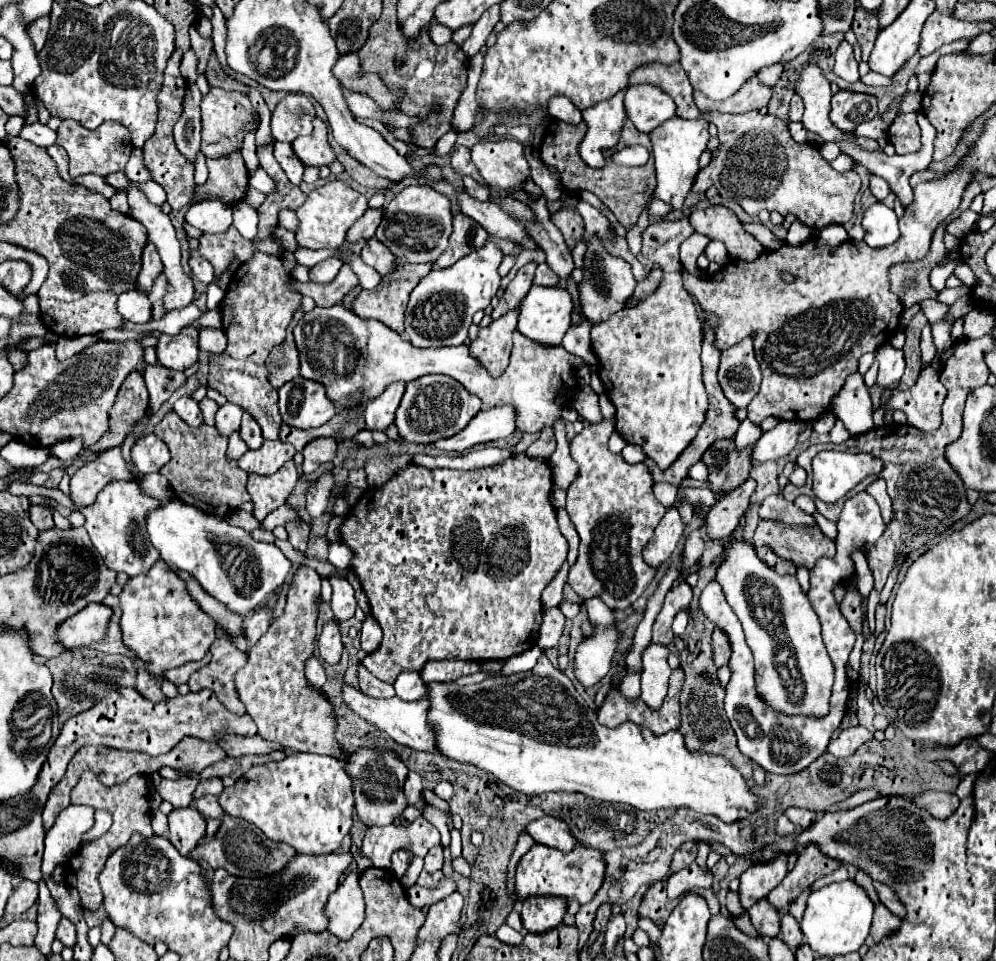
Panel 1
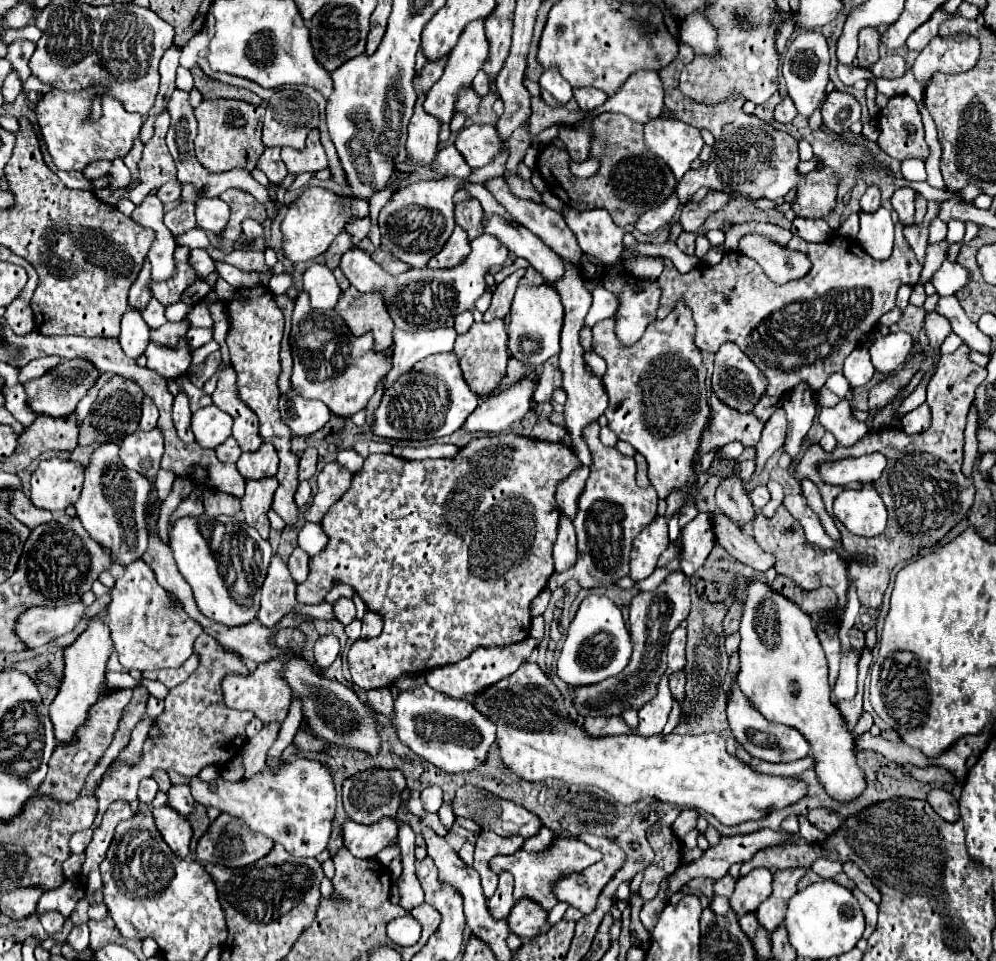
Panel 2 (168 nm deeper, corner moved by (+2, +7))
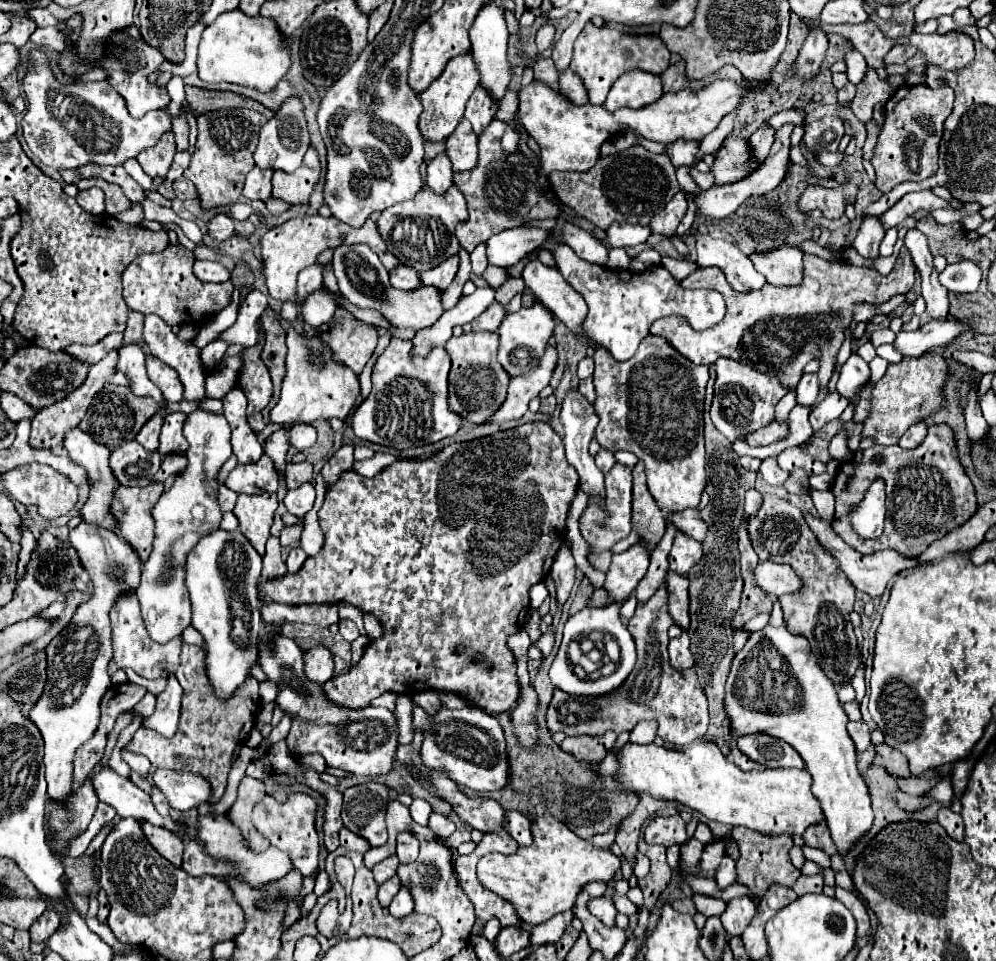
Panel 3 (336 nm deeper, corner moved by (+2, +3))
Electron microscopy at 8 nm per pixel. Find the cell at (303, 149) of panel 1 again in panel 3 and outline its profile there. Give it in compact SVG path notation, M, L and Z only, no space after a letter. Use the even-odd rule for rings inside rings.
M309 146L303 164L299 170L287 174L283 170L275 170L273 174L273 196L281 198L289 204L305 204L319 182L321 176L321 164L317 158L317 150Z

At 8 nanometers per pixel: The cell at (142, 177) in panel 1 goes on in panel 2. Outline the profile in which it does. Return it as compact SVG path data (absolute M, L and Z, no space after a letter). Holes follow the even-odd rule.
M121 158L113 160L113 166L111 166L111 170L109 170L105 176L109 178L109 186L107 186L109 190L125 188L125 186L131 182L131 178L129 178L129 170L127 170L127 166L123 164Z

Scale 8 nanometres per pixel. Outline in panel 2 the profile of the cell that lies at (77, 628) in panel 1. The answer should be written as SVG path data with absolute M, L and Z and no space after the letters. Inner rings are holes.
M81 602L57 606L57 608L45 608L35 606L29 608L17 618L17 638L27 648L39 648L47 642L51 642L57 636L63 636L75 628L75 624L81 620L85 606Z

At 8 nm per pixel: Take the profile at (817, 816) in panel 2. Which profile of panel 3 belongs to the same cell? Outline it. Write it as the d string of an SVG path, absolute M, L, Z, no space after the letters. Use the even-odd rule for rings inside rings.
M825 820L819 822L819 824L815 824L815 826L809 826L809 828L803 832L803 840L805 840L805 844L809 844L809 846L815 846L815 848L825 850L829 856L837 854L837 846L835 846L833 840L831 840L831 832L829 832Z

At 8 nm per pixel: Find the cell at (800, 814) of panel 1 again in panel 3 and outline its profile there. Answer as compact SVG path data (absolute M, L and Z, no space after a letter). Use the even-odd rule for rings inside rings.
M803 846L803 854L805 854L805 858L807 860L813 860L813 862L817 862L819 866L823 866L823 868L829 868L831 866L831 858L821 850L821 848L811 848L811 846Z

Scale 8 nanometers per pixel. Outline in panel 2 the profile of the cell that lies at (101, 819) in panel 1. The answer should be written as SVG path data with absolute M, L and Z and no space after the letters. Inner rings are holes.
M201 634L197 642L193 644L193 652L199 654L199 668L177 688L173 688L165 698L165 710L161 718L155 720L155 726L159 730L157 738L147 738L143 744L143 754L137 764L117 764L119 758L113 760L109 770L103 776L101 786L97 788L97 800L99 800L99 812L91 828L85 832L73 834L69 846L71 852L85 852L87 844L91 842L93 828L101 824L101 818L111 802L123 800L133 804L137 800L137 788L139 782L153 774L153 770L175 770L183 776L197 776L205 766L225 766L247 742L245 726L255 718L255 714L239 712L233 708L227 708L223 702L221 692L221 680L227 674L249 674L245 664L235 658L231 652L227 652L215 638L209 634Z

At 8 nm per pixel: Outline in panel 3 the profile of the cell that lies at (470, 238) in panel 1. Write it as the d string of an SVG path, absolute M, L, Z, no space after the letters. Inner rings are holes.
M455 254L455 256L447 258L445 262L441 262L441 266L435 266L433 270L421 272L419 276L421 276L423 284L431 284L431 286L437 286L437 288L445 290L453 282L453 278L457 274L457 268L459 268L459 256Z

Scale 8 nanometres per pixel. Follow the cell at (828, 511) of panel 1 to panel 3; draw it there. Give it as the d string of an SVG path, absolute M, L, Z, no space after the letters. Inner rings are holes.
M935 424L929 426L929 434L927 438L913 450L903 450L901 446L871 446L863 452L863 460L861 462L847 462L847 466L843 468L843 464L839 466L839 472L835 476L833 488L831 488L833 496L835 496L835 520L833 520L833 530L857 552L861 554L875 554L879 550L895 550L899 554L903 554L905 558L917 558L929 544L933 544L935 540L941 540L945 534L949 534L951 530L955 530L957 526L965 524L977 510L977 500L975 500L975 490L973 484L969 480L969 476L965 474L959 458L957 458L957 444L955 444L955 436L953 430L947 424ZM877 456L881 456L883 460L877 462ZM843 472L847 472L847 480L843 482ZM875 476L883 478L887 484L887 518L885 518L885 532L881 538L877 540L861 540L857 534L853 534L853 530L849 530L849 522L845 522L847 510L849 506L853 506L853 502L861 500L865 490L869 488L869 482L875 480Z

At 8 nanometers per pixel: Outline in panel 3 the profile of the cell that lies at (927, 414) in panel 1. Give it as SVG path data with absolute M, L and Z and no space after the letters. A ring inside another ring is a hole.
M917 422L901 436L899 446L901 448L915 448L921 440L925 440L925 434L927 434L927 424L925 422Z

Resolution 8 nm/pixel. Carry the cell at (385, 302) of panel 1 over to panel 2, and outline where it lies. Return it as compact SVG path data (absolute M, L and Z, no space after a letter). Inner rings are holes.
M355 288L341 292L335 312L349 326L353 336L373 334L373 350L385 350L393 344L393 320L387 314L383 298L379 294L361 294Z

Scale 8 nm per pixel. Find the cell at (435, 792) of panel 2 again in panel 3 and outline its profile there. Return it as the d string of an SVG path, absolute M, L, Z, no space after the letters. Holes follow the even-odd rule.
M415 798L409 810L411 810L413 820L415 820L417 824L421 824L421 826L427 824L427 820L429 820L429 816L431 816L431 812L433 812L433 810L431 810L431 804L429 804L427 800L423 800L423 798Z

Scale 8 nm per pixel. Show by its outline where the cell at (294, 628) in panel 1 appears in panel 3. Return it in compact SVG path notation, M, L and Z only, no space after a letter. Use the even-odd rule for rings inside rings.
M295 546L295 548L289 552L289 556L287 556L287 568L289 568L289 574L297 574L297 572L301 570L301 566L303 566L305 560L307 560L307 554L303 552L303 548Z

